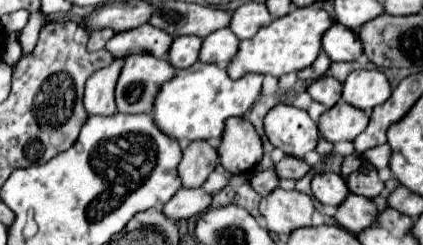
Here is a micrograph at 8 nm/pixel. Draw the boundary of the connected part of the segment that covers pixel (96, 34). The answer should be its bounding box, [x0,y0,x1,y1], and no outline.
[87,29,115,51]

